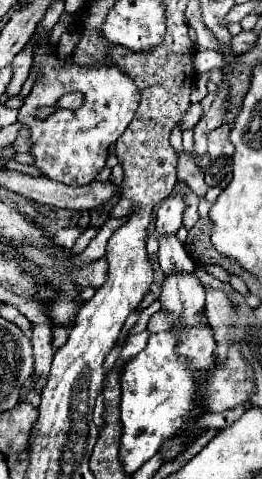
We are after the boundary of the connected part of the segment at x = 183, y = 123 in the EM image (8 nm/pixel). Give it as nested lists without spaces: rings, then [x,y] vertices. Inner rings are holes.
[[[191,103],[191,107],[183,113],[183,117],[181,117],[181,121],[177,123],[177,127],[181,129],[181,131],[187,131],[187,129],[193,129],[197,123],[199,123],[199,119],[201,119],[201,115],[203,115],[203,109],[201,109],[201,103]]]

